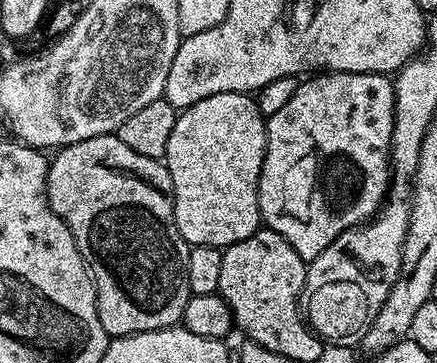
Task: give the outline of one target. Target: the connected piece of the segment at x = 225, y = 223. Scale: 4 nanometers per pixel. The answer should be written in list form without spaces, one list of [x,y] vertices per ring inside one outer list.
[[[222,92],[218,96],[206,96],[177,113],[174,132],[170,132],[170,144],[166,144],[162,161],[172,181],[172,207],[176,227],[189,247],[232,246],[261,229],[258,188],[267,143],[265,115],[260,113],[257,99],[247,94]]]

